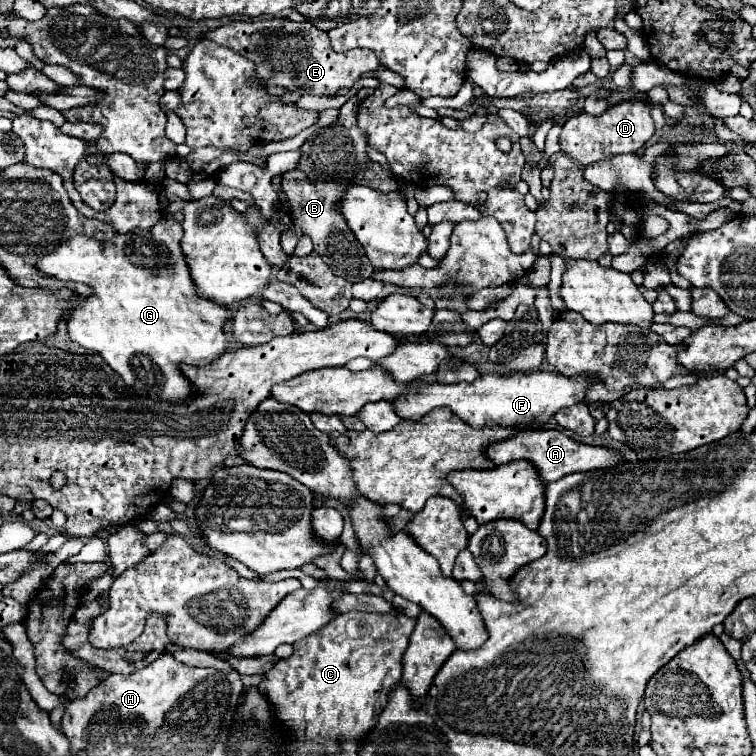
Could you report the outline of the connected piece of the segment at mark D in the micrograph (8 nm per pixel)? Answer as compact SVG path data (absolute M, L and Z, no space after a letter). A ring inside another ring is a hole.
M618 103L608 107L600 117L590 117L580 113L570 117L560 133L560 149L580 165L590 165L600 159L608 159L616 153L636 153L638 149L647 146L649 139L655 132L654 121L650 114L650 107L646 103Z

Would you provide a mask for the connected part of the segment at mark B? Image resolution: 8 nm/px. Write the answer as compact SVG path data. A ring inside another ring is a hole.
M352 95L340 107L338 121L324 129L316 129L316 133L312 133L300 147L300 167L282 175L282 189L290 201L294 225L312 239L314 253L318 253L338 277L350 281L362 281L374 273L374 267L370 265L362 245L358 245L354 233L346 225L346 219L340 215L342 193L354 185L352 179L358 171L358 165L366 165L370 159L366 151L366 137L356 125L358 103L358 95Z

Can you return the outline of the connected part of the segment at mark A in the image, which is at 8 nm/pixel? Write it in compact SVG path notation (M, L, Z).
M526 429L520 431L518 435L494 443L486 449L486 455L496 463L496 465L504 465L516 459L528 459L534 461L534 467L540 471L540 477L550 483L550 481L558 481L564 475L570 473L578 473L578 471L594 471L594 469L602 469L602 467L610 467L610 465L618 465L624 463L622 455L610 447L594 447L594 445L584 445L584 443L576 443L574 439L570 439L566 433L562 431L546 431L546 429Z

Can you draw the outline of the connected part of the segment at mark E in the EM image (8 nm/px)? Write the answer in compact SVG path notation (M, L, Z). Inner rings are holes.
M254 19L254 21L228 21L226 25L218 29L210 29L204 33L206 39L232 49L234 53L254 61L256 65L256 77L264 79L264 83L270 87L274 83L276 87L284 87L288 93L300 91L300 93L316 93L316 95L326 95L334 97L338 89L342 87L352 87L360 77L364 77L368 71L374 71L380 63L374 51L370 49L350 49L346 53L336 53L330 45L330 37L326 31L316 29L312 23L296 23L288 19Z

